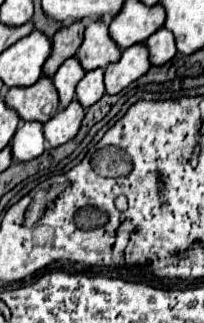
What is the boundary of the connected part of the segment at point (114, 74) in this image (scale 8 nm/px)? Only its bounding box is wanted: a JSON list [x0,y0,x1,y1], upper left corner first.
[105,44,149,94]

